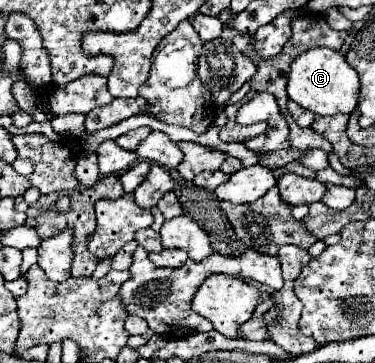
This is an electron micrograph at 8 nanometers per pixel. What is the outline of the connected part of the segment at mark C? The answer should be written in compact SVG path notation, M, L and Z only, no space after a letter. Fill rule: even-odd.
M315 47L293 59L289 81L287 81L289 99L297 105L313 111L315 115L335 115L351 113L357 107L359 97L359 75L345 57L329 47Z

